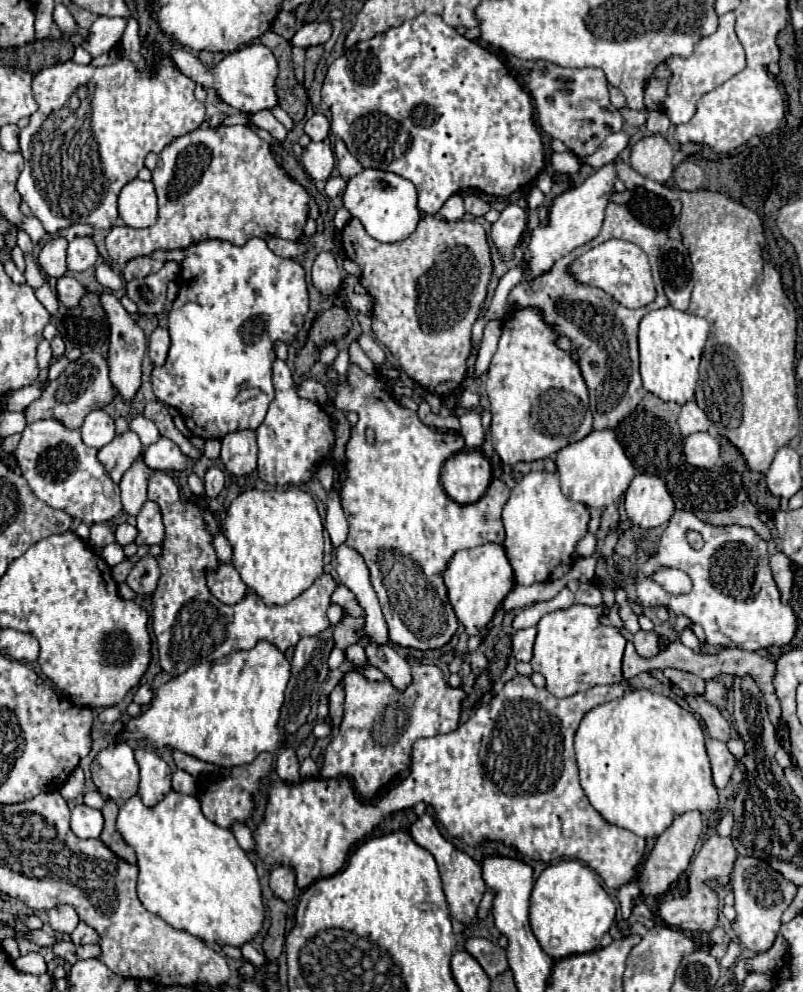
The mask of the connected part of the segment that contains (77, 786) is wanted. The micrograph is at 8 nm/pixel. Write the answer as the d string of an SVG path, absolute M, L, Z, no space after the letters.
M78 768L78 770L74 770L74 774L70 774L68 782L60 788L60 794L66 800L74 800L82 792L82 786L84 786L84 772Z

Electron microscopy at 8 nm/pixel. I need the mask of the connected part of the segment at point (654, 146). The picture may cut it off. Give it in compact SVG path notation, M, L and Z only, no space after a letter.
M660 134L642 138L632 146L630 164L632 168L654 182L668 182L674 174L674 146Z

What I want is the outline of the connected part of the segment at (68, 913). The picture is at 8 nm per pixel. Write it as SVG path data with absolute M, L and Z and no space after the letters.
M60 904L48 910L48 916L50 916L50 926L54 928L54 932L60 932L60 934L70 934L78 924L78 916L74 908L68 904Z

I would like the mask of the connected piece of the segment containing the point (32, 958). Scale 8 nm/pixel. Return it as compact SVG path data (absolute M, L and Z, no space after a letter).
M30 952L26 956L20 956L12 964L14 964L14 968L18 972L24 972L24 974L44 974L46 972L46 962L36 952Z

